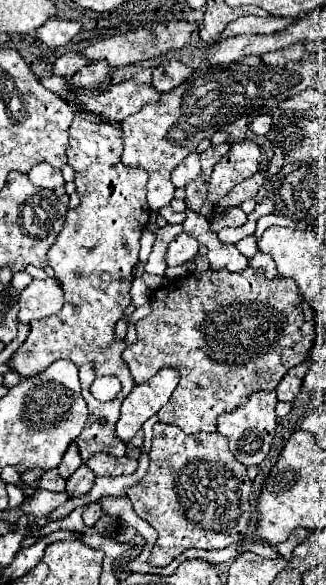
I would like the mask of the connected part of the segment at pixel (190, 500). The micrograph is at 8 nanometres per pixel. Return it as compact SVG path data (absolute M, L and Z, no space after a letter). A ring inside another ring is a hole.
M164 422L154 424L150 468L146 476L126 490L134 512L156 528L158 540L148 562L168 566L188 548L220 550L240 542L250 528L256 494L246 466L232 458L222 434L184 434Z

